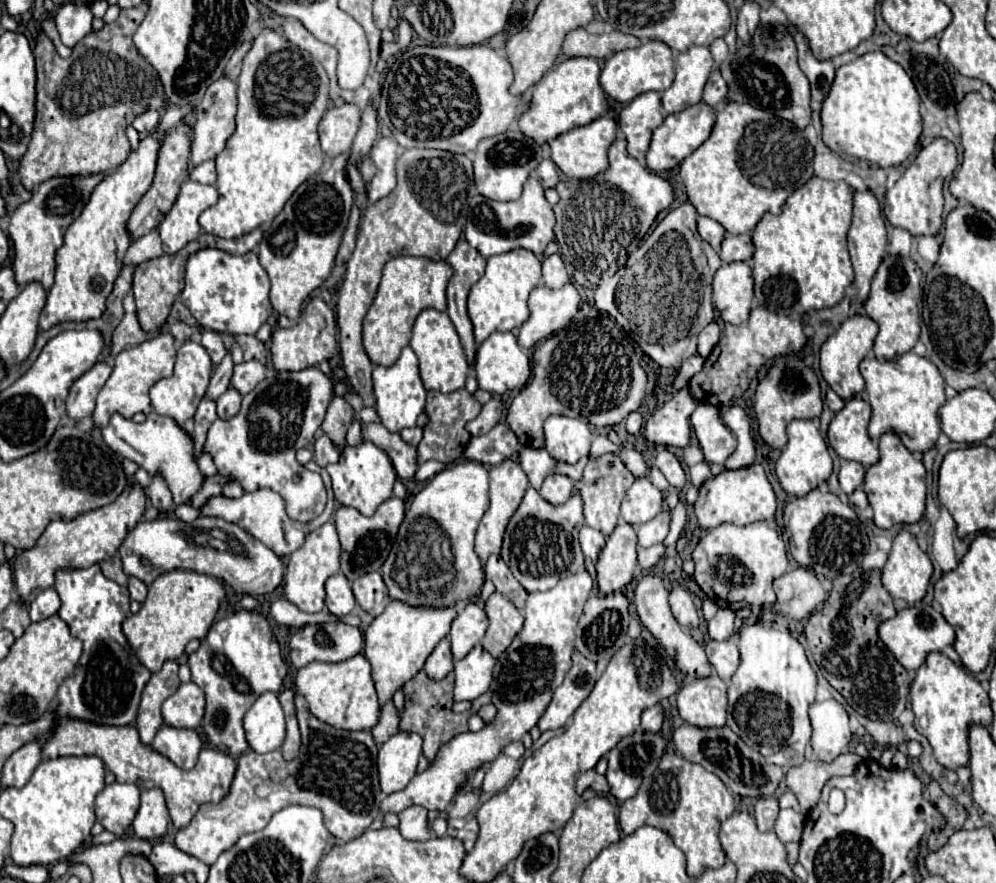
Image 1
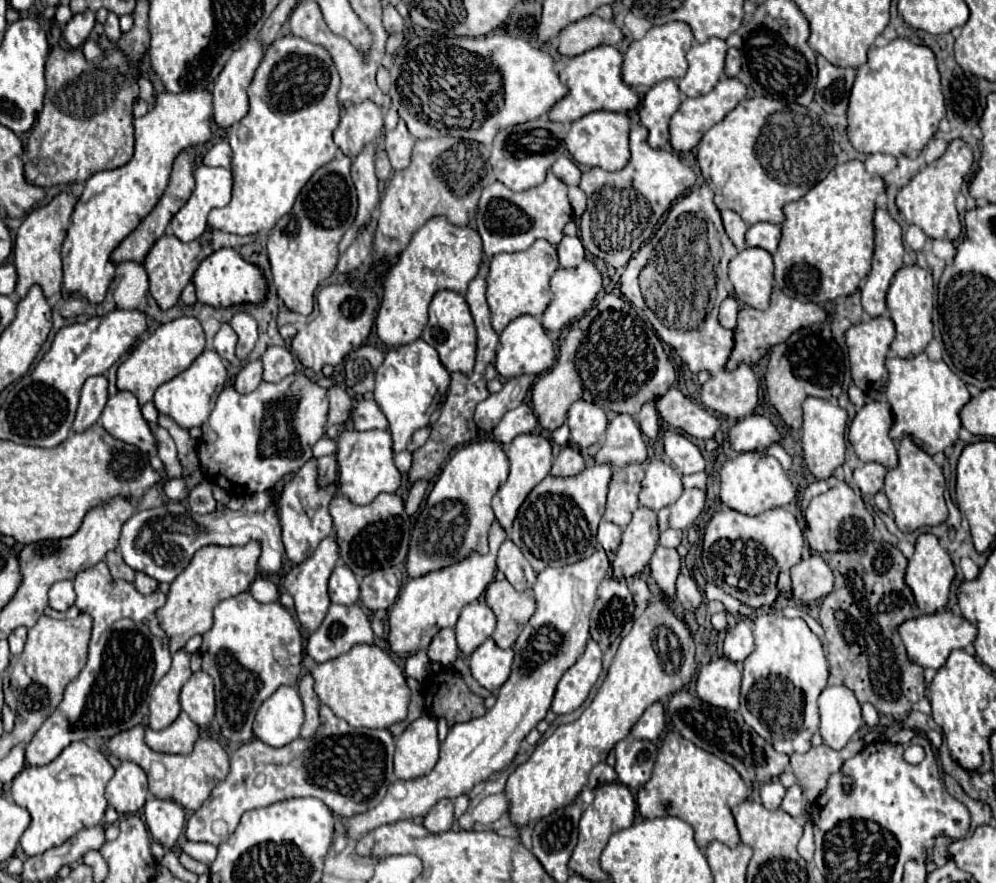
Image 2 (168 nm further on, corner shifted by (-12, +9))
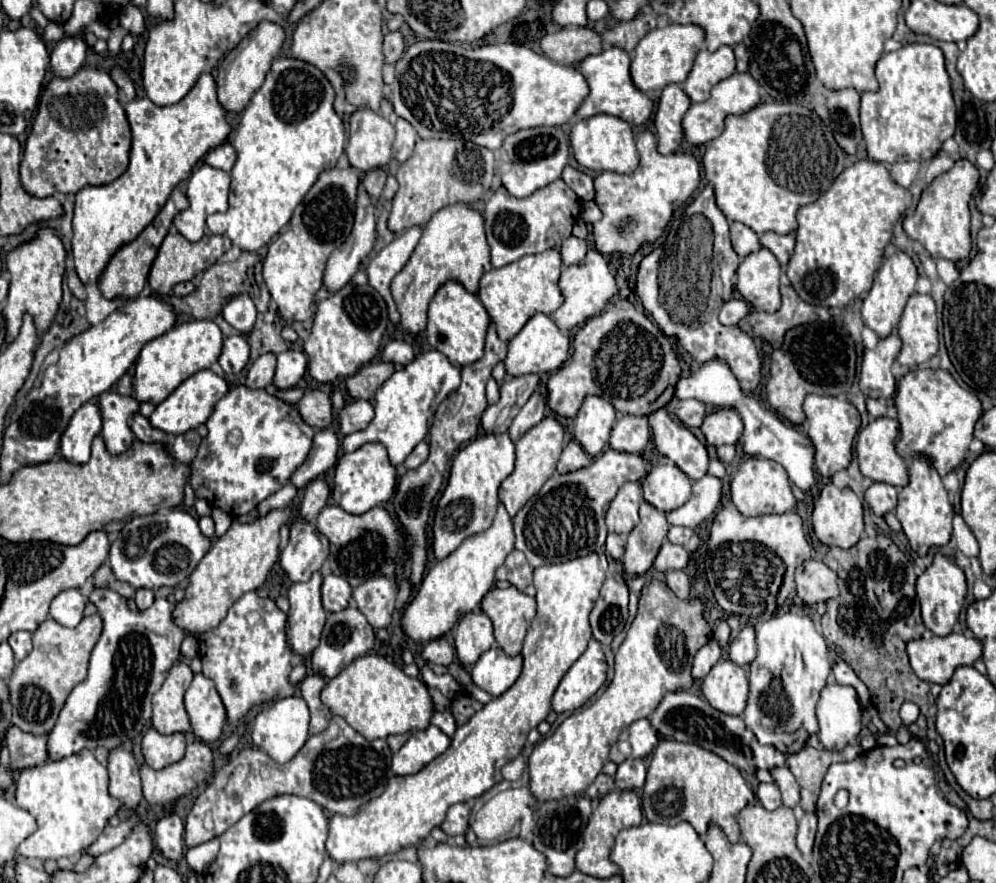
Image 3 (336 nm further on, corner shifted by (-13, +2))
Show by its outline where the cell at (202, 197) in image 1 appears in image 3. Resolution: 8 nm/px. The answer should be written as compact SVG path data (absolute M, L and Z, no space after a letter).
M206 163L194 169L192 177L188 179L188 187L186 187L186 197L190 205L188 209L184 209L182 213L174 217L174 227L178 229L178 233L182 233L188 241L200 241L204 237L206 217L210 213L224 213L228 209L228 193L230 193L230 175L226 171L214 169Z

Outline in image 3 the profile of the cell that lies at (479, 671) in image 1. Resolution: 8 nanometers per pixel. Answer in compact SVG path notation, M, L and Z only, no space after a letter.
M494 645L490 651L480 655L470 675L480 689L490 693L492 697L498 697L502 695L502 691L514 685L520 671L522 671L522 657L520 655L508 657L500 647Z

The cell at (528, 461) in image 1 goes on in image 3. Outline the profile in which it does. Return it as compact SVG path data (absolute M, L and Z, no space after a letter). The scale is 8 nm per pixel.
M620 417L610 433L610 447L614 447L614 451L630 451L634 455L642 455L648 441L648 417Z

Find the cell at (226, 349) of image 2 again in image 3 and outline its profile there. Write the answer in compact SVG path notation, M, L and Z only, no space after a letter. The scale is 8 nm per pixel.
M230 335L224 339L222 353L218 357L224 373L240 373L250 359L250 347L244 335Z

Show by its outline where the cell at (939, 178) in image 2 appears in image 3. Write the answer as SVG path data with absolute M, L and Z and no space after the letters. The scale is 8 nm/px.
M958 159L950 171L938 175L922 191L916 209L904 217L902 225L904 225L904 231L908 233L908 237L920 241L934 259L944 257L944 259L950 259L950 261L960 261L960 259L970 255L970 243L972 241L970 241L970 209L968 209L968 201L972 197L972 191L978 187L978 177L980 177L978 169L968 159Z

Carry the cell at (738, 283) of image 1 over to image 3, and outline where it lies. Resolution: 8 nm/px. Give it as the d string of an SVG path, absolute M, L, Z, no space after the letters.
M760 249L750 253L736 271L738 283L736 289L740 291L742 299L754 307L756 311L774 313L780 307L780 263L768 251Z

